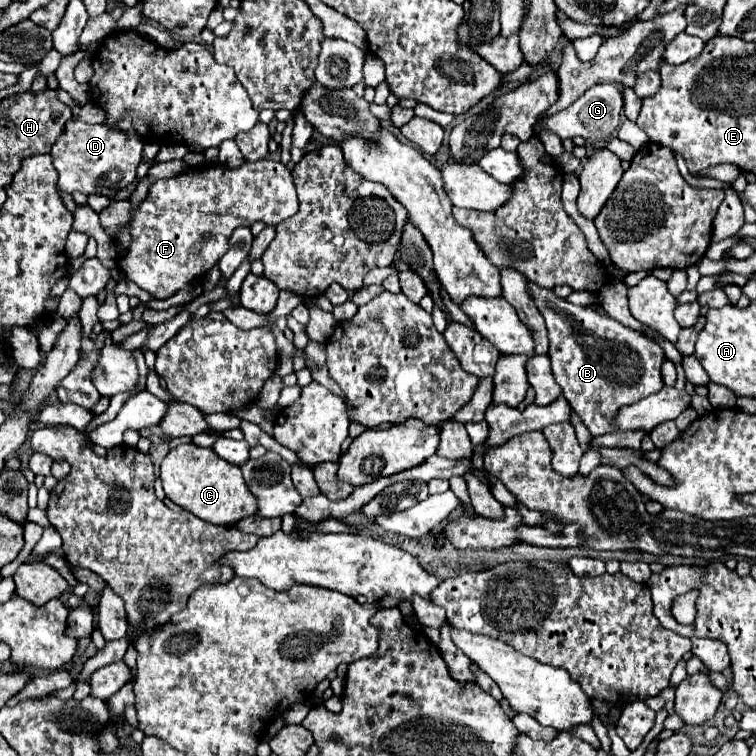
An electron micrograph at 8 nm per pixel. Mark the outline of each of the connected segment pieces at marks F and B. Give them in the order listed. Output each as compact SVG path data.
M259 159L253 163L245 161L241 167L235 169L217 165L213 167L213 175L211 169L189 169L177 177L159 179L151 183L149 195L137 211L131 211L129 201L115 201L113 205L109 205L109 209L101 211L101 225L109 235L115 235L121 225L131 227L131 247L127 255L123 255L123 259L119 261L121 271L129 281L133 281L155 299L169 299L185 285L205 277L217 265L217 261L227 253L229 237L237 227L251 227L255 221L263 221L265 225L275 227L277 223L295 215L297 209L299 203L291 171L279 161Z
M529 285L529 293L545 317L553 377L593 437L613 433L613 419L621 407L633 405L663 387L661 363L665 353L659 343L611 317L595 313L591 307L571 305L551 289Z

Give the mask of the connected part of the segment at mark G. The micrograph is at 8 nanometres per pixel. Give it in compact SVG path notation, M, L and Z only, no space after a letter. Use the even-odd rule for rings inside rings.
M597 83L591 89L587 89L573 105L557 113L555 117L549 117L543 121L547 129L557 133L561 139L571 137L583 137L589 141L607 141L619 127L619 113L623 107L623 95L615 83Z

